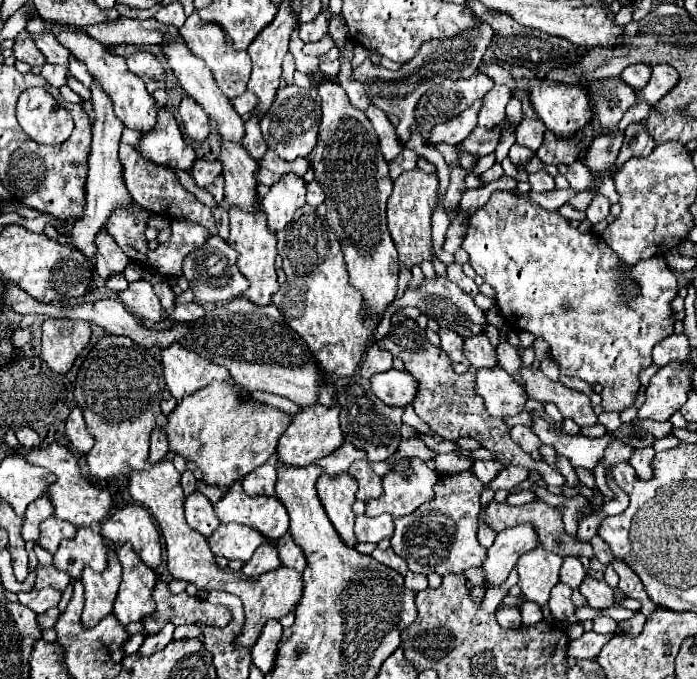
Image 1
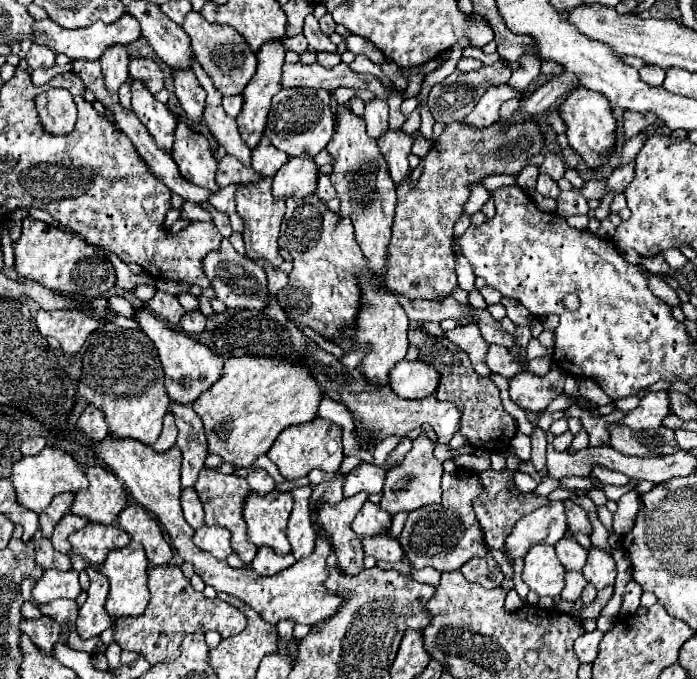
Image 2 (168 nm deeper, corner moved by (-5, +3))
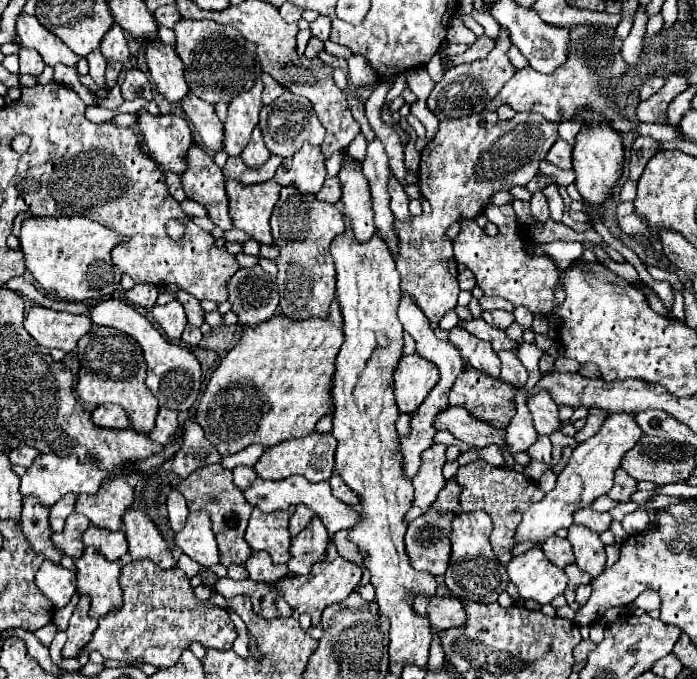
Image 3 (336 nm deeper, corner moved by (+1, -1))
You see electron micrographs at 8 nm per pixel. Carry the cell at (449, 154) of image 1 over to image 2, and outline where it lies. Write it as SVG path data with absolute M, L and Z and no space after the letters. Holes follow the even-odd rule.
M388 130L384 140L378 142L382 156L388 162L388 172L390 178L394 182L394 186L400 186L402 180L410 174L410 166L408 166L408 156L410 156L410 148L412 148L412 140L414 136L422 136L419 130L414 133L404 134L402 130Z

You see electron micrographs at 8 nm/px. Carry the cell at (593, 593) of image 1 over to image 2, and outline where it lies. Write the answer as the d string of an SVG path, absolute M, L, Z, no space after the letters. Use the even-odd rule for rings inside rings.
M590 546L588 560L586 560L586 566L582 568L582 572L590 580L590 584L596 586L596 590L612 586L614 578L616 578L616 564L614 564L612 554L602 548Z

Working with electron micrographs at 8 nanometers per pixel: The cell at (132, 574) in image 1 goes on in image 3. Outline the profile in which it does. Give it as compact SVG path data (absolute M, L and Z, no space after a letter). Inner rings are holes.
M88 546L80 560L76 560L76 568L80 594L88 594L92 598L90 618L98 620L122 606L122 588L118 584L118 576L122 572L120 560L106 560L102 552Z

